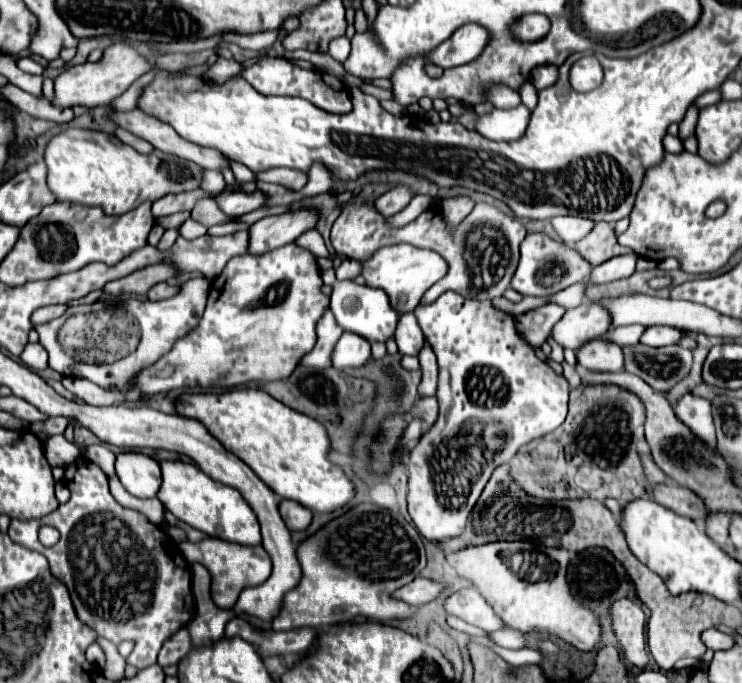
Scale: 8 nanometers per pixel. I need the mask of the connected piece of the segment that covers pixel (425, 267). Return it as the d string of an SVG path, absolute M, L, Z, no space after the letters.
M409 244L379 248L371 258L361 262L361 276L365 278L365 284L371 288L385 290L391 300L391 306L395 306L399 314L411 312L421 302L423 294L445 274L447 274L447 262L439 254Z

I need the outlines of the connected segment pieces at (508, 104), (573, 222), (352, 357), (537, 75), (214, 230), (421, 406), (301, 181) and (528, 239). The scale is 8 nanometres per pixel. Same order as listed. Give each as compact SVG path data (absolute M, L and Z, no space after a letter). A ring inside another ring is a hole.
M493 84L489 86L489 90L485 90L485 102L493 104L495 108L515 108L517 104L521 104L521 98L515 90L511 90L509 86L503 84Z
M555 216L551 218L551 226L565 244L575 244L583 236L587 236L587 232L591 232L593 222L575 216Z
M343 332L343 336L335 346L331 362L333 362L333 368L339 368L339 370L361 368L367 364L369 356L371 356L371 344L367 344L367 340L353 336L351 332Z
M539 66L531 72L531 82L537 90L551 86L555 80L557 80L557 68L555 66Z
M229 222L227 224L215 225L208 229L208 234L211 236L223 236L235 233L240 230L248 230L250 225L244 222Z
M427 398L427 400L417 400L413 410L413 416L421 416L429 426L433 426L437 422L439 416L439 406L437 406L437 398Z
M269 168L265 172L257 174L257 182L273 182L273 184L283 184L285 188L303 188L307 182L307 176L303 172L295 172L291 168Z
M527 234L521 244L521 260L511 280L511 288L523 296L551 296L591 274L591 266L569 246L551 240L545 234Z

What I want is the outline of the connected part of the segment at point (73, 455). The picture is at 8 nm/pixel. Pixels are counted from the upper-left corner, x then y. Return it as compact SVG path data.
M63 435L52 436L44 446L45 457L51 467L64 467L80 456L80 449Z

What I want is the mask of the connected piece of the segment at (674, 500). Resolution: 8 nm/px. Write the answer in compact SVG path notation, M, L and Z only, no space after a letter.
M663 484L663 486L657 486L655 490L651 490L651 494L661 506L665 506L665 508L681 514L681 516L687 516L695 522L707 520L707 516L711 512L705 506L705 502L693 490L689 490L685 486L675 486L675 484L667 486L667 484Z

